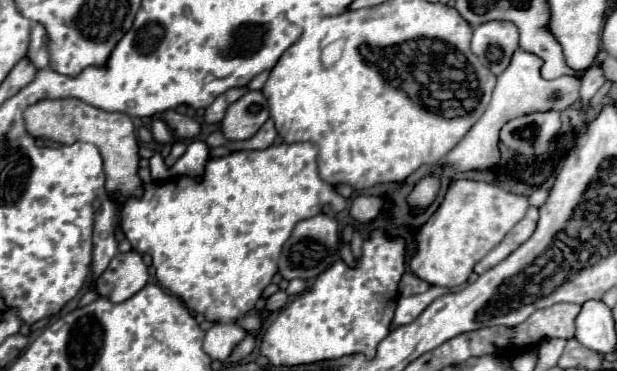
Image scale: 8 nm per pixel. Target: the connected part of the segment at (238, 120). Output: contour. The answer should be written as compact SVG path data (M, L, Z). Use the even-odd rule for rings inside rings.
M249 91L239 101L229 105L221 131L229 141L243 141L253 137L269 119L269 105L261 91Z

